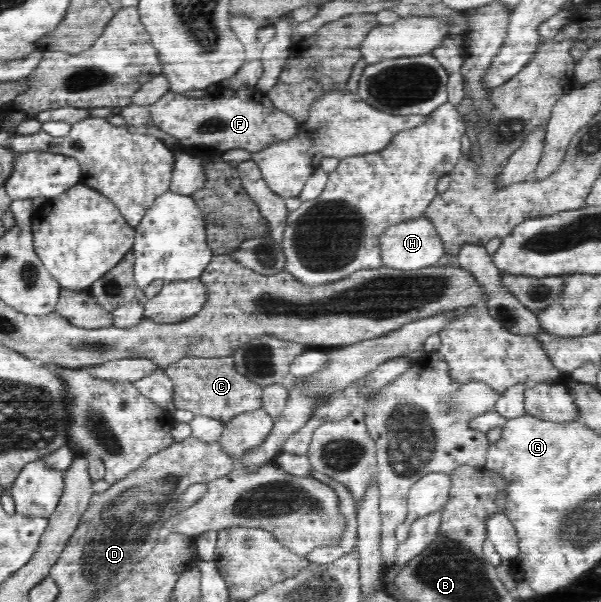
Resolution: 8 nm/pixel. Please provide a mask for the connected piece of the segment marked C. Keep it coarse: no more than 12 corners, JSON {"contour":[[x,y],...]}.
{"contour":[[233,356],[164,368],[176,409],[227,423],[262,407]]}

